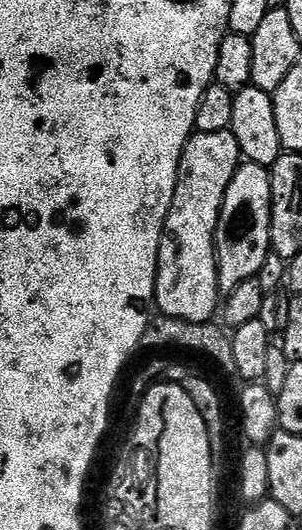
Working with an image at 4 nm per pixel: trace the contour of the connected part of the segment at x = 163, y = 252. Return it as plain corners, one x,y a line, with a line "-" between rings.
229,130
195,131
184,146
178,167
176,194
172,198
158,255
158,281
154,294
156,308
161,315
197,324
215,319
214,312
216,316
220,308
220,293
214,235
228,182
232,182
239,163
238,143

